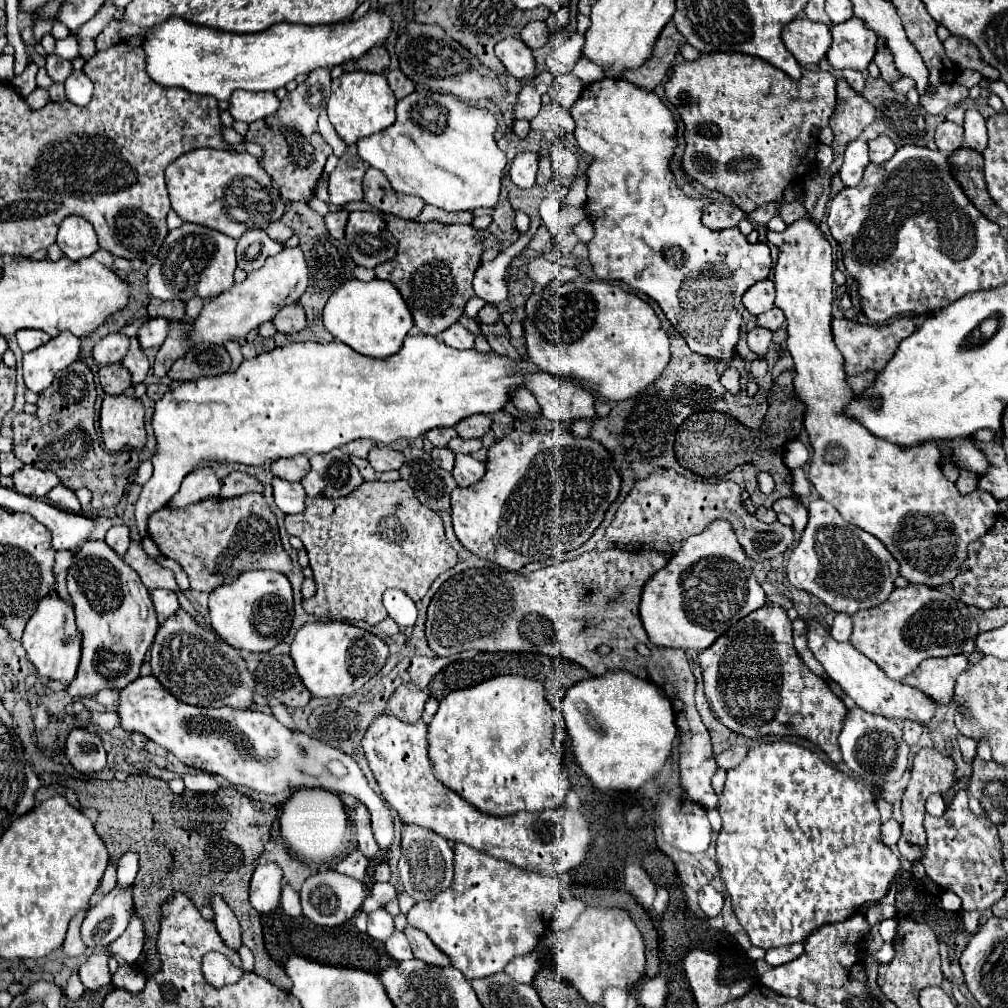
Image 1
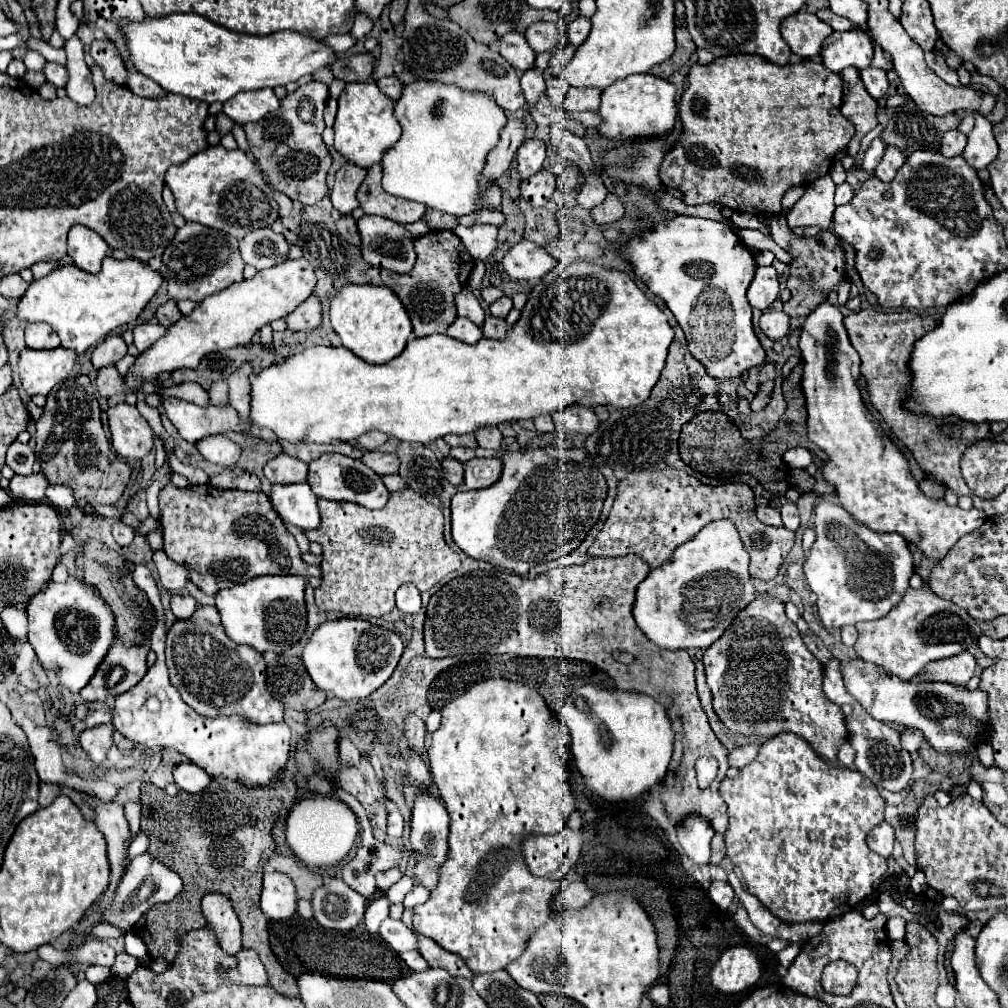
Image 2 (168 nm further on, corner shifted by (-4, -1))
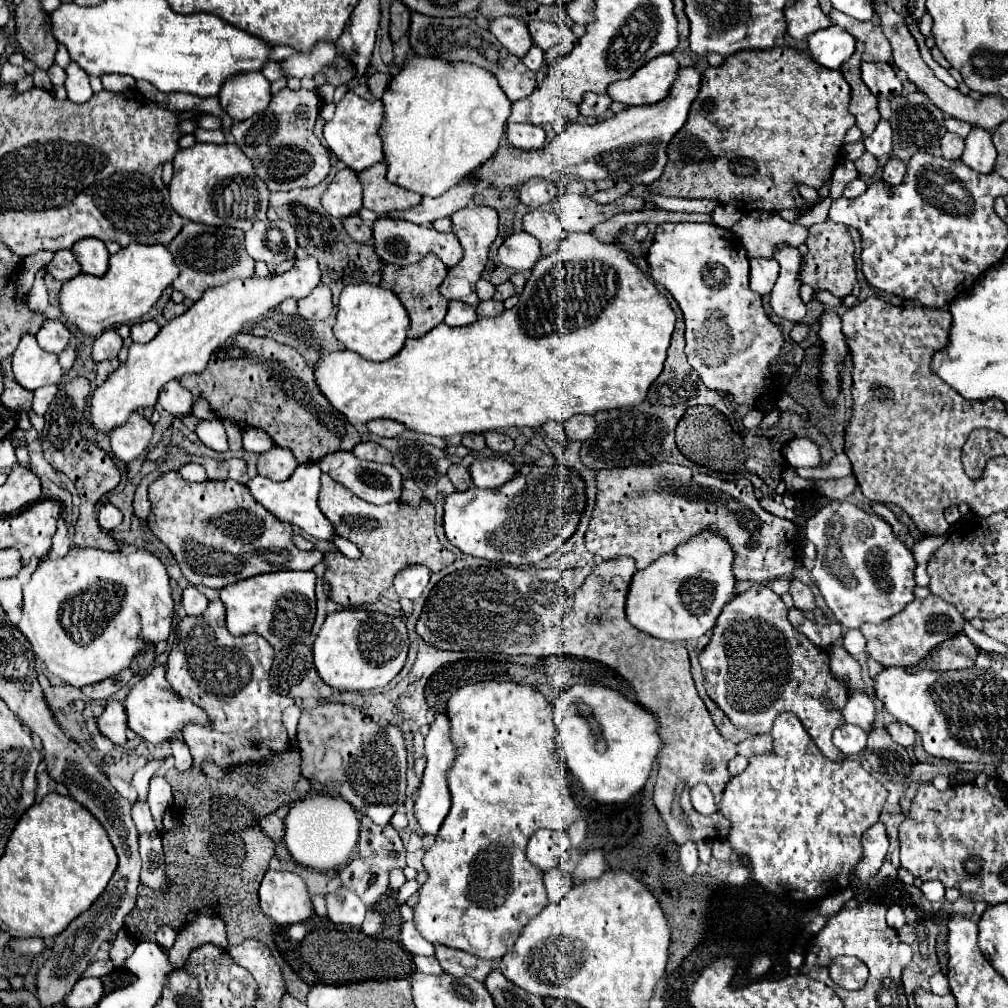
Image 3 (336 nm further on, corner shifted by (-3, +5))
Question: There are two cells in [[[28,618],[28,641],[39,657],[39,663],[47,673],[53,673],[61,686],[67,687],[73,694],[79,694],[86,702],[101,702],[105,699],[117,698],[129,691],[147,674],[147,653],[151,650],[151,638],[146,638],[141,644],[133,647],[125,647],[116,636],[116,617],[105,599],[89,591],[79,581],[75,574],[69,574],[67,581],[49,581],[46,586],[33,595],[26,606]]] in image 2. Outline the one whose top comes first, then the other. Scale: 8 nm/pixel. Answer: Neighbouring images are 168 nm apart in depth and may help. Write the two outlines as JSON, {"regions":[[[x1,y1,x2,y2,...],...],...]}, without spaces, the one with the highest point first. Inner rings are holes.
{"regions":[[[69,574,67,581,49,581,46,586,33,595,26,606,28,618,28,641,39,657,39,663,47,673,53,673,61,686,67,687,73,694,79,694,109,653,116,636,116,617,105,599,89,591,75,574]],[[116,637,95,676,79,692,80,697,85,703,105,704,107,697,113,700,129,691,147,674,147,653,150,650,151,638,147,637,137,646,125,647,121,639]]]}

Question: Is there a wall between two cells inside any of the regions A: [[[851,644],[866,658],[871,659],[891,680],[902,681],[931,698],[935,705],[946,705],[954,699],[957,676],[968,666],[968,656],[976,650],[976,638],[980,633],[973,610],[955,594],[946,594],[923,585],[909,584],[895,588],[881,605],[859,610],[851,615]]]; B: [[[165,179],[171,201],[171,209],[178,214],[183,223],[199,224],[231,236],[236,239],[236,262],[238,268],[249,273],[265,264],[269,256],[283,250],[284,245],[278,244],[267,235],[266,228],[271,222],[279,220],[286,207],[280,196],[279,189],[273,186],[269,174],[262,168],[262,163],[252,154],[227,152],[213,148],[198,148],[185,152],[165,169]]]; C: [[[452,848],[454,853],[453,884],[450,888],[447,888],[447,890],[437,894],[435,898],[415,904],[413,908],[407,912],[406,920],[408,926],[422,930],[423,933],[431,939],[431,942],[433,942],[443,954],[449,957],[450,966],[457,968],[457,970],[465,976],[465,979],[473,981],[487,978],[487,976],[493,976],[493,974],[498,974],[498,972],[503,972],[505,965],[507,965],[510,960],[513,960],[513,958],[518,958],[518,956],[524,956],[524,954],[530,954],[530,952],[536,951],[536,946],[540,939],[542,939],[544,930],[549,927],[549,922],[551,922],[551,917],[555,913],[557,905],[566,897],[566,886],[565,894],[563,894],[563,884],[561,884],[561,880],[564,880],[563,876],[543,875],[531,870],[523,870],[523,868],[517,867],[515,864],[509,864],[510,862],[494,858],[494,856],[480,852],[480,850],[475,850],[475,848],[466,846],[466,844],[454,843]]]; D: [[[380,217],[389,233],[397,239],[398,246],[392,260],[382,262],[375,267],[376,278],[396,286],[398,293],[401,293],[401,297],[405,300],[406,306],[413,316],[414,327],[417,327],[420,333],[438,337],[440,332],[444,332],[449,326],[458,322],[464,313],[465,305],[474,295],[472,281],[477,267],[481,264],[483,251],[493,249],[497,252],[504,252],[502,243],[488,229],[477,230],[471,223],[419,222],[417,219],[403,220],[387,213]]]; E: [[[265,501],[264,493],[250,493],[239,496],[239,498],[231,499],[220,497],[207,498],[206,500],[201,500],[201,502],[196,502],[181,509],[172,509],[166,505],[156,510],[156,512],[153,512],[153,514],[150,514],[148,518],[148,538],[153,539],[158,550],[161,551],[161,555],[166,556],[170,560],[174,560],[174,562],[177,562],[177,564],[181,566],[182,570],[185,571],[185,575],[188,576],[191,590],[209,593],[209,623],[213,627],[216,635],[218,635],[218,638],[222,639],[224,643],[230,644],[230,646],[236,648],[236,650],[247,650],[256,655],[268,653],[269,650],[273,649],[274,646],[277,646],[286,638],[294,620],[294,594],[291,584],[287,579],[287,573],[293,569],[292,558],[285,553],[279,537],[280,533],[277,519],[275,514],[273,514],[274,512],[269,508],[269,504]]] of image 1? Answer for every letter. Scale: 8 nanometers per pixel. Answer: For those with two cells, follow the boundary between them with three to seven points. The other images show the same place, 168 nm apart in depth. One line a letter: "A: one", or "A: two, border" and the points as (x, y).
A: two, border (966, 657), (963, 654), (954, 654), (926, 658), (901, 680)
B: two, border (265, 229), (248, 229), (236, 239)
C: one
D: one
E: two, border (286, 575), (274, 570), (248, 570), (232, 581), (219, 585), (209, 593)

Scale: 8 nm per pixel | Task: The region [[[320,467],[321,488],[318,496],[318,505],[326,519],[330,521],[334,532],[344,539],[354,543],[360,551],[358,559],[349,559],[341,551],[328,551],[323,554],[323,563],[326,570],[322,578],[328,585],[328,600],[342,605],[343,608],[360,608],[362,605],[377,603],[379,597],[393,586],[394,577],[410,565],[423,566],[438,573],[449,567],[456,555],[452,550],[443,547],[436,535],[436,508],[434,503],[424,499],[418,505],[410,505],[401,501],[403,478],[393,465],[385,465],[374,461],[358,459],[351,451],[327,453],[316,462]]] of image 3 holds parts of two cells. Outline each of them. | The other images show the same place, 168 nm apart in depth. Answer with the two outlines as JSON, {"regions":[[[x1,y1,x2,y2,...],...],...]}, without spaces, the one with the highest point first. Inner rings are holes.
{"regions":[[[351,451,327,453,325,457,316,462,316,465,320,467,322,474,329,475,333,481,336,481,336,484,342,485,364,501,384,505,389,501,401,500,403,478,393,465,358,459]],[[322,474,318,505,334,527,335,534,354,543,361,554,358,559,349,559,339,550,323,554,326,570,322,581,328,585,327,598,343,608,377,603,386,589,393,586,394,577,410,565,423,566,434,574,456,560,452,550,438,541,436,508,426,498,418,505,401,500,376,505,356,497,350,490,336,484,332,477]]]}

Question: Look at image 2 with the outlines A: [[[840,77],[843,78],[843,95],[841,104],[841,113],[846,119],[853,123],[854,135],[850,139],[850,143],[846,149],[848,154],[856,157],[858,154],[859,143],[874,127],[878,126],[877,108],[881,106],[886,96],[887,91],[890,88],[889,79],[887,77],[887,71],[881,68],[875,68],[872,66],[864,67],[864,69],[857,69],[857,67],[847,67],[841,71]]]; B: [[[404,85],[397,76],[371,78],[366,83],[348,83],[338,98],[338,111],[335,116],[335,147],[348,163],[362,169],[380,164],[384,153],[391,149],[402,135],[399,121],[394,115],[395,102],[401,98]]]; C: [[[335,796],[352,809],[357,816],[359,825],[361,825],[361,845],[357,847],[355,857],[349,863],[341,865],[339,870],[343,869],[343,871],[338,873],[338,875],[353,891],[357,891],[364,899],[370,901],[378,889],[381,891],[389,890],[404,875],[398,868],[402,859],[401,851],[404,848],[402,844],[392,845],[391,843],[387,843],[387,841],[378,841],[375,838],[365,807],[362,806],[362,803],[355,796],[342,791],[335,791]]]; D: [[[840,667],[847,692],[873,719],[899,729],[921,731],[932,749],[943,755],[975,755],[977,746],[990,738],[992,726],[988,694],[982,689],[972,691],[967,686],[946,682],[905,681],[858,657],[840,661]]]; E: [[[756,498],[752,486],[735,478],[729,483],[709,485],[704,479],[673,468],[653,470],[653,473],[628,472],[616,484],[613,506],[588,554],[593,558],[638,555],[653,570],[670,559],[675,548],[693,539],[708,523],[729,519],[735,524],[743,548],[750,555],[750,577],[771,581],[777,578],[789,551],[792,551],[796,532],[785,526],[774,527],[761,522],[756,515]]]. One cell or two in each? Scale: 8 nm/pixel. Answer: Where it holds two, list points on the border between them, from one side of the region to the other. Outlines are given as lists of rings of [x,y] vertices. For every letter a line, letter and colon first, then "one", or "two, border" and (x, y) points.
A: two, border (860, 69), (859, 75), (864, 88), (879, 102)
B: two, border (375, 79), (376, 86), (394, 102)
C: two, border (397, 868), (384, 869), (375, 875), (378, 888)
D: one
E: one

